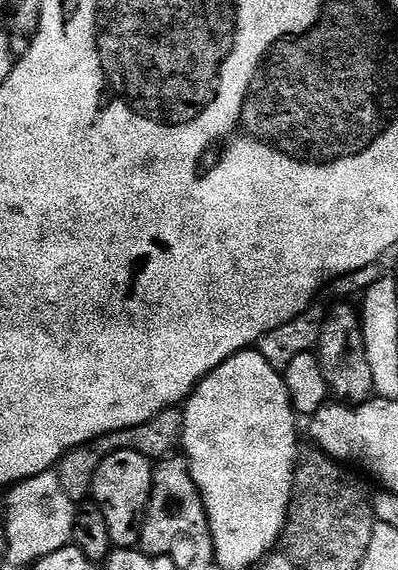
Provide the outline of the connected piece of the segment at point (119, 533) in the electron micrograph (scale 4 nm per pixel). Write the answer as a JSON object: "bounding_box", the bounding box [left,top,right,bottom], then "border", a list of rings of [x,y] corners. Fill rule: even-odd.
{"bounding_box":[91,451,154,550],"border":[[[133,451],[109,454],[97,465],[91,498],[107,520],[107,528],[111,531],[111,540],[116,549],[132,550],[140,547],[145,513],[153,491],[153,467],[154,463],[150,459]]]}

